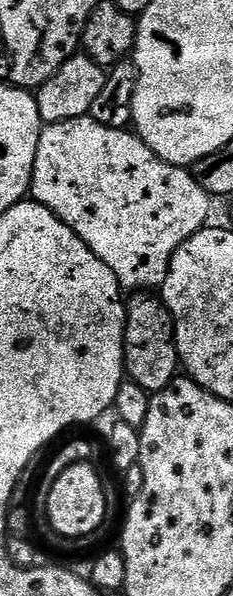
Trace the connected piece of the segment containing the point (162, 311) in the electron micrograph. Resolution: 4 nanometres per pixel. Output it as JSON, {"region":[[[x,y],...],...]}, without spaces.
{"region":[[[135,296],[127,302],[127,323],[123,337],[123,365],[125,374],[132,382],[149,392],[164,390],[170,382],[174,382],[181,370],[179,353],[175,347],[175,325],[171,323],[171,315],[166,306],[155,296]]]}

